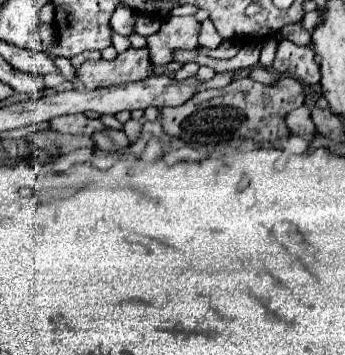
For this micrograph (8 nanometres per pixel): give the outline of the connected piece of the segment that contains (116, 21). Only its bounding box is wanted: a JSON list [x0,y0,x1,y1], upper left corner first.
[111,5,135,35]

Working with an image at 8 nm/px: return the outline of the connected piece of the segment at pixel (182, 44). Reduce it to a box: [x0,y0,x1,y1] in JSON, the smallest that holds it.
[147,15,201,65]

